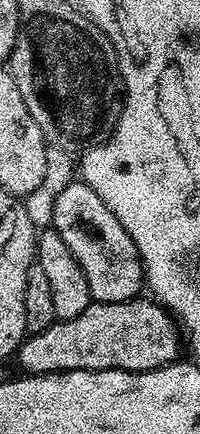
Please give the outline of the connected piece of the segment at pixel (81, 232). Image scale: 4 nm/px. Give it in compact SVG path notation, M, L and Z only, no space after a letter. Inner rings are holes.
M77 179L64 187L55 199L52 228L56 229L63 243L71 247L71 255L83 267L83 275L87 275L87 287L91 291L93 301L103 303L123 303L132 301L143 289L145 269L141 265L141 256L123 223L107 211L107 203L91 191L85 182Z

